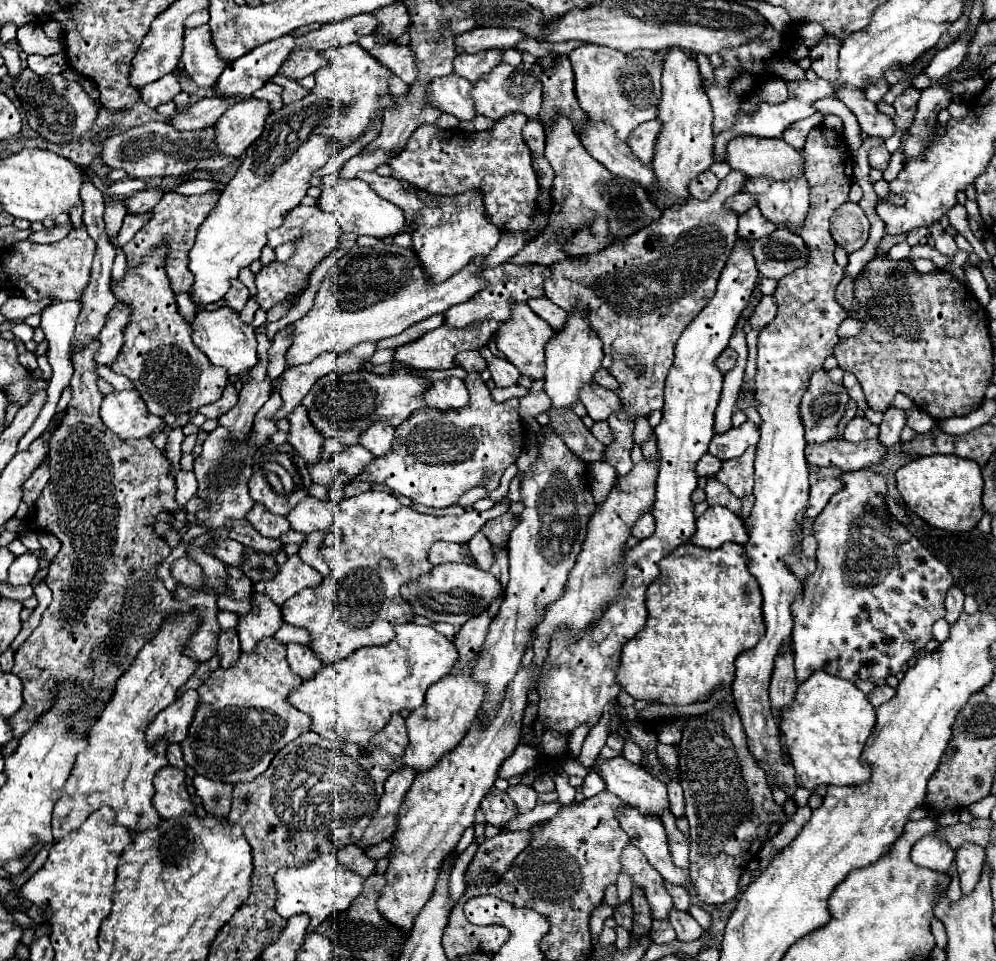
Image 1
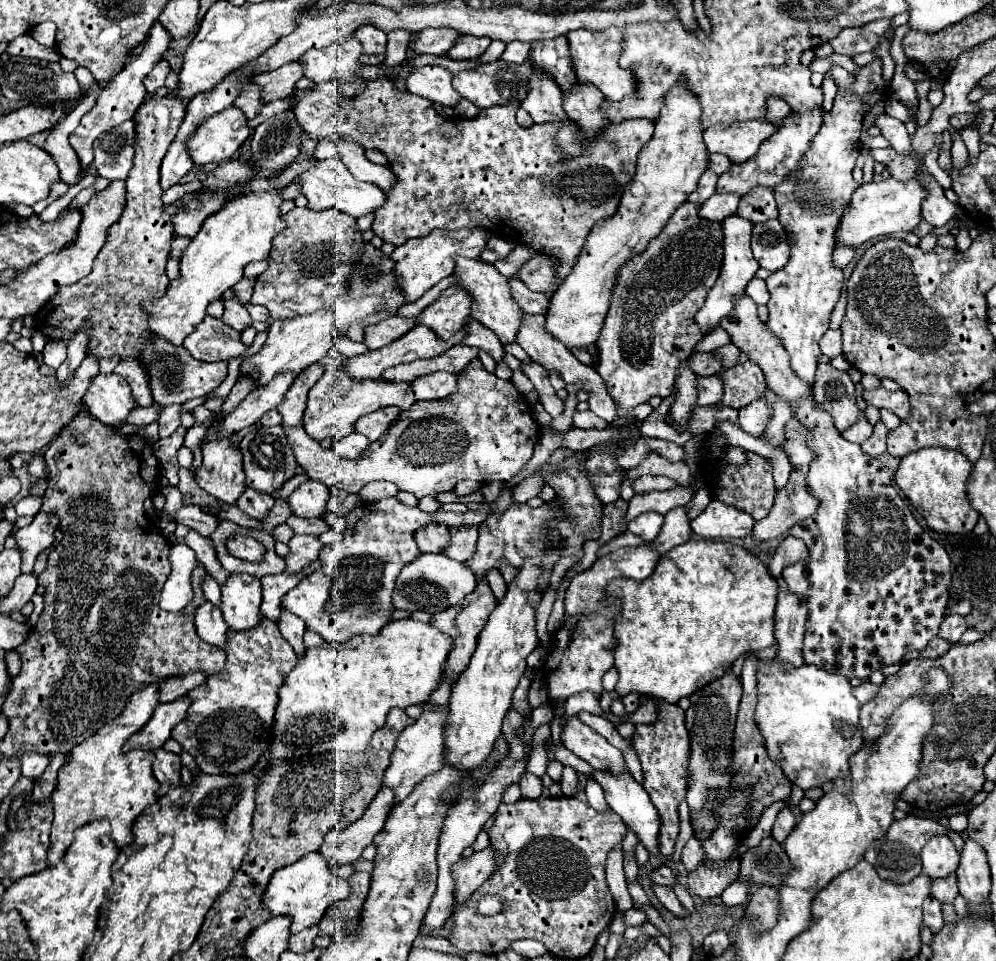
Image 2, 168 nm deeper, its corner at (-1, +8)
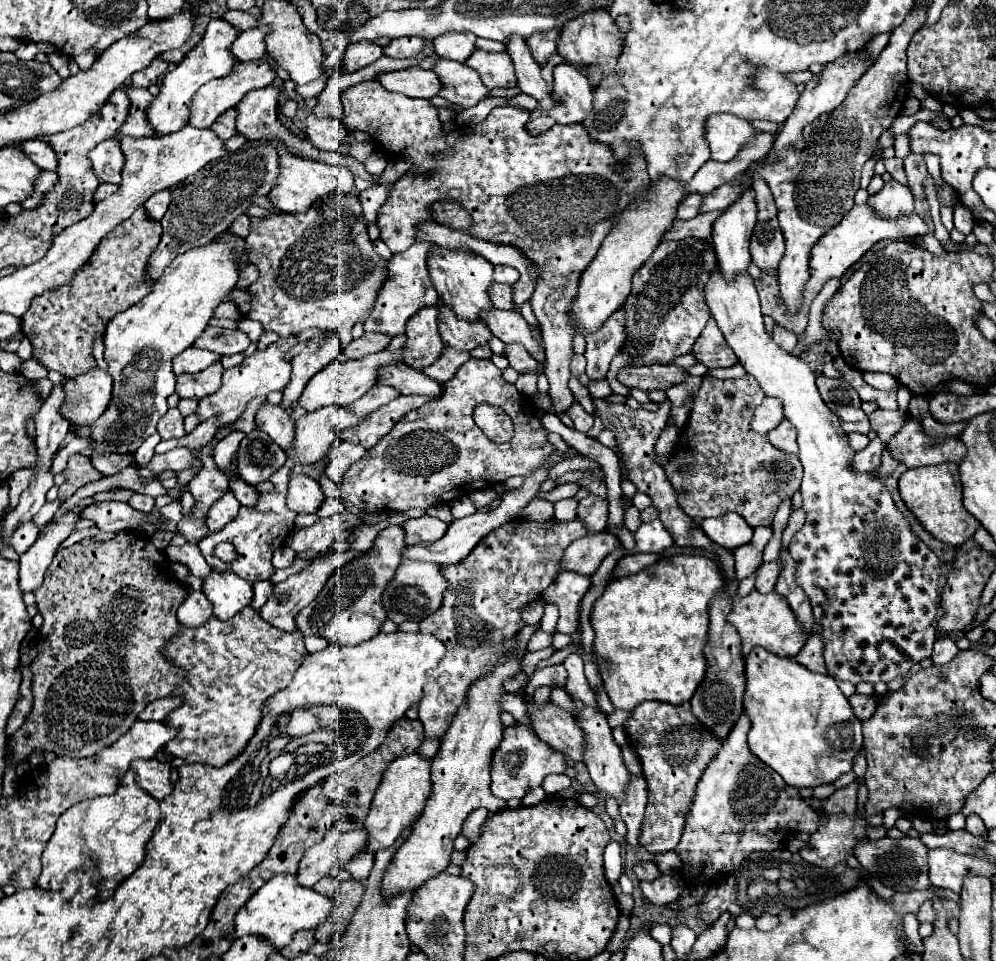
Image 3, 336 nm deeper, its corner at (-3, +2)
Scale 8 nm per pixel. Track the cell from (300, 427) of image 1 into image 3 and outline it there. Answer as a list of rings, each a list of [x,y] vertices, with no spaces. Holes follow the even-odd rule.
[[[318,332],[308,342],[306,348],[292,360],[292,378],[284,388],[284,402],[294,408],[308,380],[320,372],[328,362],[340,354],[340,342],[336,332]]]

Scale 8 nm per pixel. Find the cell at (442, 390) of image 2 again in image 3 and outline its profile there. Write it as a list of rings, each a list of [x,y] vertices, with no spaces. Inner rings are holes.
[[[392,362],[392,366],[384,366],[384,370],[380,370],[378,384],[394,386],[400,394],[420,394],[428,398],[438,398],[442,394],[442,386],[438,382],[402,362]]]

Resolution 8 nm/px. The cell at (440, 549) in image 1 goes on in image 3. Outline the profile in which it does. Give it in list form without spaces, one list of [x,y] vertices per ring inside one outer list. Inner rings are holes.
[[[420,516],[420,518],[410,518],[400,524],[404,528],[404,542],[408,546],[418,544],[418,542],[434,542],[444,536],[448,530],[448,522],[442,522],[438,518],[430,516]]]

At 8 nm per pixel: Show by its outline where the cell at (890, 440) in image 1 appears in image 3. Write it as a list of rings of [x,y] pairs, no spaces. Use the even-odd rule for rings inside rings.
[[[874,438],[864,450],[856,452],[854,458],[852,458],[852,468],[856,472],[872,472],[880,466],[880,456],[882,456],[882,450],[884,450],[884,444]]]

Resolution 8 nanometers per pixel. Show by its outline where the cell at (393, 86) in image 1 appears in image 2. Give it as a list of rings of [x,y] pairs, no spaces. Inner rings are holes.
[[[364,24],[362,28],[356,30],[354,34],[360,42],[362,42],[362,48],[366,54],[372,54],[372,56],[382,56],[386,52],[386,32],[382,32],[380,28],[374,28],[372,24]]]

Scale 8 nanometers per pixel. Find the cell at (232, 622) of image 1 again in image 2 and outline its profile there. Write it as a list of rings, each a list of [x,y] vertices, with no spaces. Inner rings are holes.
[[[206,578],[206,582],[204,582],[204,596],[206,596],[206,600],[208,602],[212,602],[214,606],[218,606],[220,602],[222,602],[222,592],[220,592],[220,584],[214,580],[214,578]]]

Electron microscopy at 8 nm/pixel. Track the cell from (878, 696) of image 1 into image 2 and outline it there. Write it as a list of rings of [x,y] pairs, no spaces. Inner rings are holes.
[[[864,680],[858,688],[854,688],[854,696],[858,698],[860,704],[866,704],[868,700],[872,700],[878,694],[878,688],[880,688],[878,684],[872,684],[872,682]]]

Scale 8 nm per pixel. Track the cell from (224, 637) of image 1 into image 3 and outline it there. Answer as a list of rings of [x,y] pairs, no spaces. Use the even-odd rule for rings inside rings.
[[[190,592],[186,596],[186,600],[180,604],[176,616],[184,626],[192,626],[192,628],[200,626],[212,616],[212,604],[208,602],[208,598],[204,594]]]

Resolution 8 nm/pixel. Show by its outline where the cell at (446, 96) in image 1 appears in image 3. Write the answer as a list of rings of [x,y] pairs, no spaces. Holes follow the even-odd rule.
[[[420,66],[398,70],[398,72],[382,72],[376,76],[380,84],[390,92],[400,92],[410,98],[432,98],[440,92],[440,80],[432,70],[422,70]]]

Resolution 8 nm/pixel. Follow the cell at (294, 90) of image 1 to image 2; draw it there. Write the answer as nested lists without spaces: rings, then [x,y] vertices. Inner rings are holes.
[[[388,78],[374,80],[362,94],[354,98],[342,98],[336,82],[324,82],[314,84],[314,88],[294,90],[294,94],[288,98],[292,98],[300,126],[312,140],[320,142],[326,138],[348,136],[356,140],[364,150],[380,150],[386,154],[388,164],[396,174],[396,184],[386,194],[386,204],[378,208],[372,224],[374,234],[384,242],[400,246],[410,238],[426,236],[434,228],[458,230],[482,226],[492,234],[512,238],[512,242],[516,244],[520,242],[534,248],[536,252],[558,258],[560,282],[566,274],[572,272],[586,236],[590,234],[590,228],[594,228],[598,220],[614,216],[622,196],[622,188],[634,176],[638,152],[646,146],[654,132],[654,122],[646,118],[632,118],[624,120],[622,124],[610,124],[610,128],[606,128],[596,138],[582,136],[582,140],[586,140],[588,144],[588,154],[564,160],[558,154],[554,142],[554,134],[558,132],[560,124],[534,124],[530,128],[518,126],[514,114],[520,108],[520,102],[486,108],[472,120],[456,120],[456,116],[444,118],[434,110],[430,100],[406,92],[396,92],[394,82]]]

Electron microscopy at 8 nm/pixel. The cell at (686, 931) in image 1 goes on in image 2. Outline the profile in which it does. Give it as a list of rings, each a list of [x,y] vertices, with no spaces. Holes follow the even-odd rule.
[[[654,886],[654,894],[658,896],[660,904],[666,906],[674,916],[680,916],[680,918],[686,918],[686,916],[688,916],[688,912],[686,912],[684,906],[678,902],[678,898],[676,898],[676,894],[674,894],[672,888],[668,888],[668,886]]]

